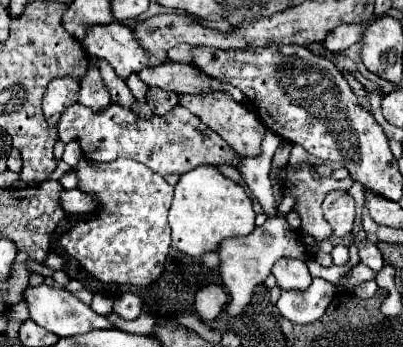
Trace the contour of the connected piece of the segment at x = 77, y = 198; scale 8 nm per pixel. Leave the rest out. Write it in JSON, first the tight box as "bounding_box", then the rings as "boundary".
{"bounding_box":[61,191,97,215],"boundary":[[[63,191],[61,193],[61,207],[65,209],[65,213],[69,215],[77,215],[77,213],[89,213],[93,209],[97,209],[97,203],[91,195],[83,193],[83,191]]]}

